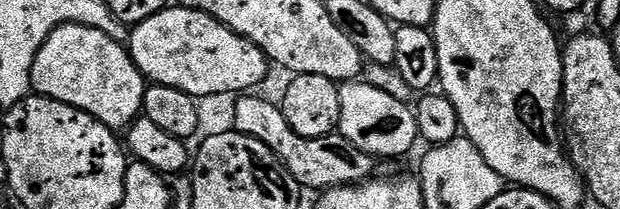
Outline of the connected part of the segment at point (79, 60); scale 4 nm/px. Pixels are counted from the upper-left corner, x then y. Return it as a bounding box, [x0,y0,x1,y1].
[32,23,145,133]

